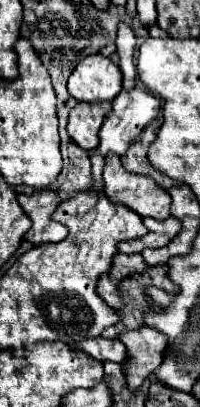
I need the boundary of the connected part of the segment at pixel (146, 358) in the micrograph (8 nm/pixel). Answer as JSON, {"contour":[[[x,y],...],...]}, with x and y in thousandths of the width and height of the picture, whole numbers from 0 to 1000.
{"contour":[[[705,803],[685,813],[625,813],[595,838],[635,853],[635,946],[655,961],[685,961],[705,941],[805,897],[815,862],[835,853],[835,823],[755,803]]]}

